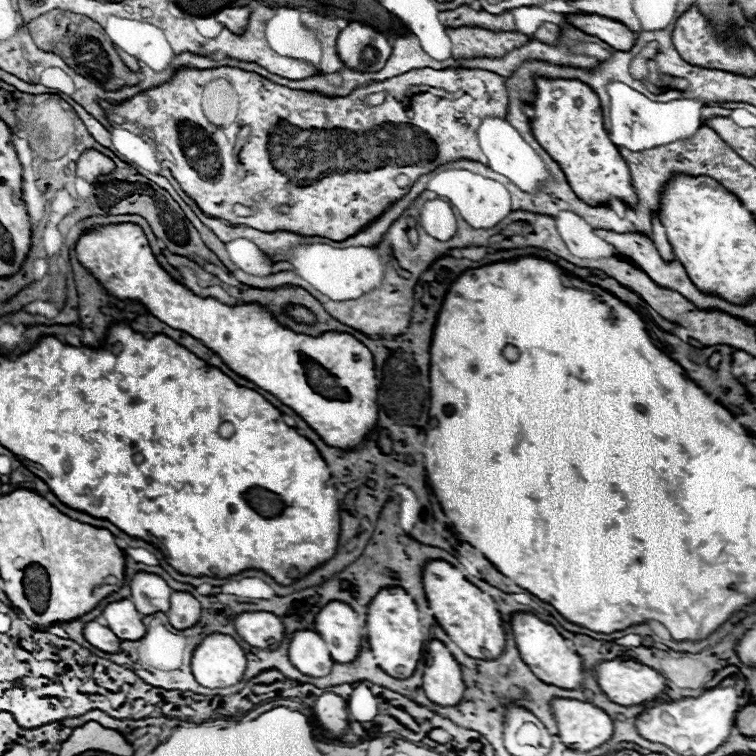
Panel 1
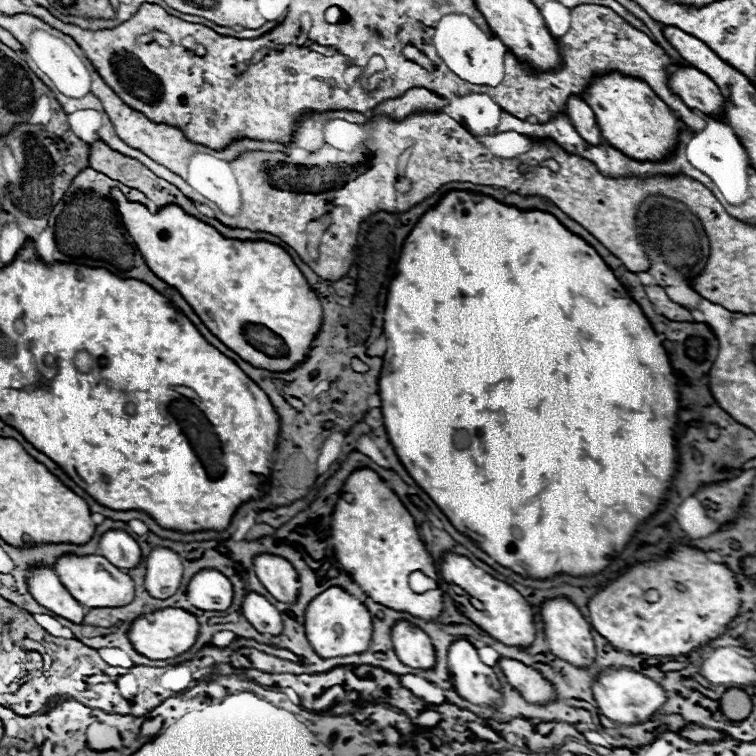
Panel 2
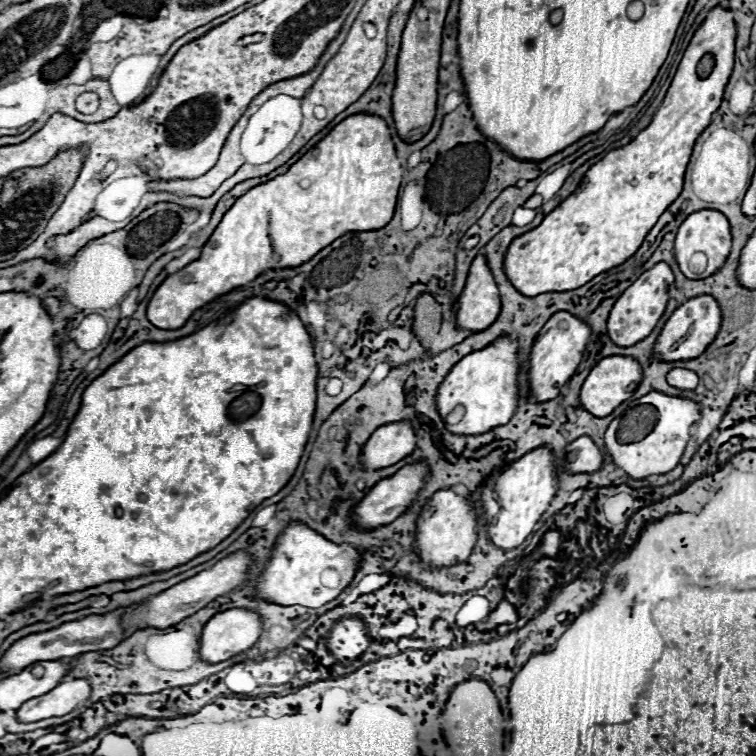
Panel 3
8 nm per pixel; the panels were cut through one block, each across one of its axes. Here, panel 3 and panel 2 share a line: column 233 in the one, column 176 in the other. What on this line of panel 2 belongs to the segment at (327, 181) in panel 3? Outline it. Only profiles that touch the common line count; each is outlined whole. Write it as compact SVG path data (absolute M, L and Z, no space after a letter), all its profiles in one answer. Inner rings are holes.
M118 188L110 190L110 198L116 202L116 210L120 214L120 220L124 222L124 230L132 236L140 254L144 254L144 262L148 262L148 268L158 278L164 278L168 286L174 286L182 294L182 298L192 306L192 310L196 310L198 318L208 326L208 330L216 334L216 338L220 338L232 352L236 352L252 366L264 368L270 372L290 372L308 358L312 342L318 330L322 328L322 318L324 318L322 304L316 292L310 288L304 274L300 272L300 268L292 262L290 254L284 248L270 242L226 240L212 226L196 220L194 216L186 214L180 206L174 206L174 204L164 206L158 214L150 214L146 206L126 200ZM256 324L270 328L286 342L288 346L286 358L270 358L264 352L256 350L246 340L246 328Z

